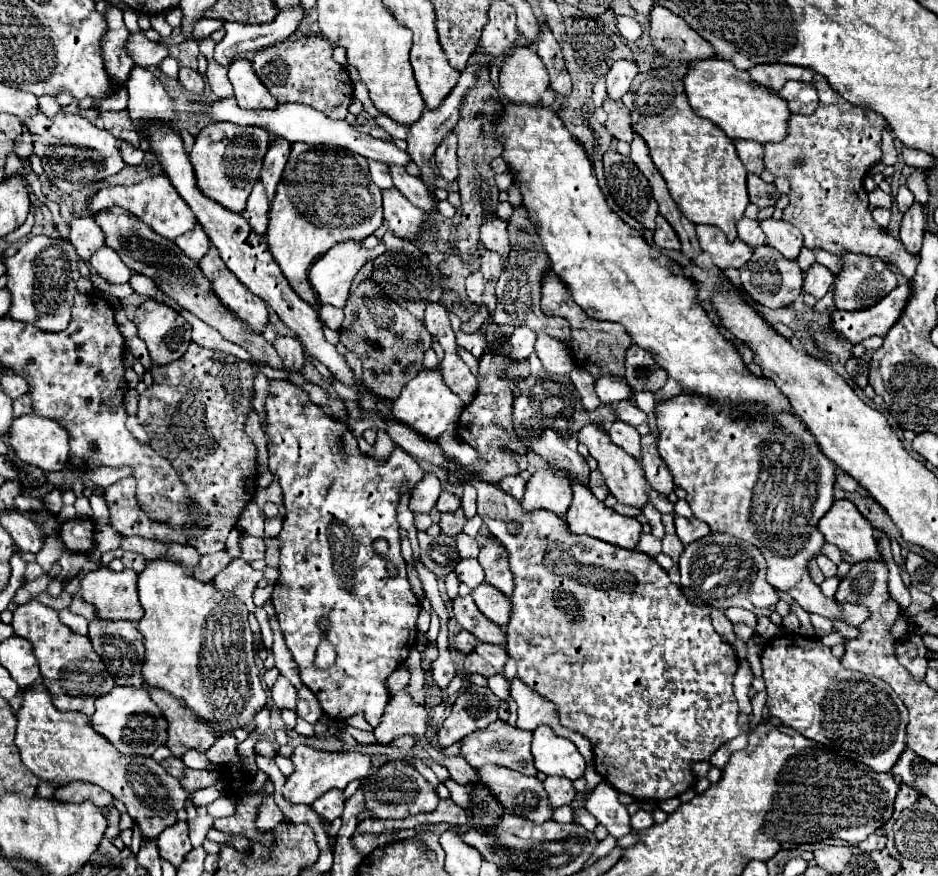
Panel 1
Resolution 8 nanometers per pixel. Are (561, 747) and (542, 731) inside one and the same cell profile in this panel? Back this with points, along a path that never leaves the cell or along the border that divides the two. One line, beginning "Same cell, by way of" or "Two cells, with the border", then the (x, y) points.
Same cell, by way of (547, 743)

